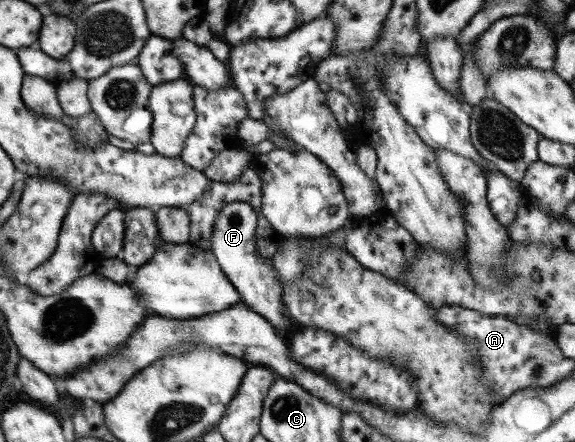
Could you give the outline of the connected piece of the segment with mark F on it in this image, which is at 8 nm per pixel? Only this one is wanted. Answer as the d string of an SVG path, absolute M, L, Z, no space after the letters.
M231 202L221 208L212 223L212 234L210 235L210 251L217 260L221 272L233 285L239 294L241 302L250 311L261 315L267 320L279 335L285 340L292 335L283 333L289 331L291 323L289 318L281 315L281 297L283 288L279 284L279 278L271 267L270 258L261 255L255 243L255 211L247 202Z

